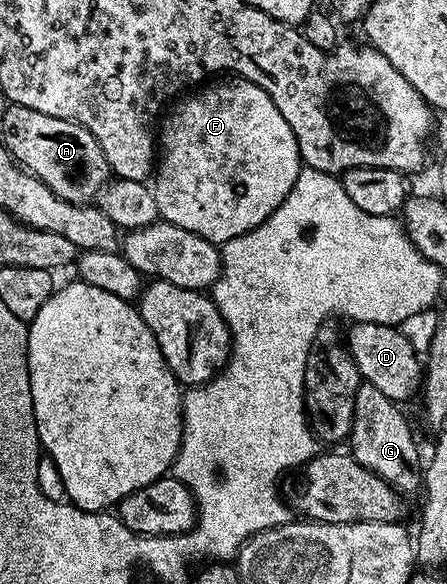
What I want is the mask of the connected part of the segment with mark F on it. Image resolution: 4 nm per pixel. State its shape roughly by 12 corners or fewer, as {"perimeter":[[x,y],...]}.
{"perimeter":[[258,85],[181,98],[154,175],[167,218],[223,245],[302,166]]}

